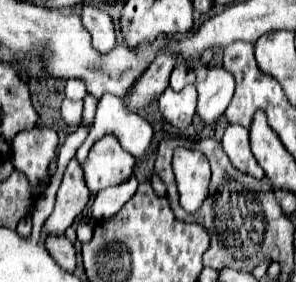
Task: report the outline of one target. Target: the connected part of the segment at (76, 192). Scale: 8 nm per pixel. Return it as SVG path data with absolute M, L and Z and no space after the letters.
M72 158L66 166L64 180L58 190L56 206L52 216L44 224L44 234L64 234L64 230L76 220L76 216L86 208L90 200L90 192L86 190L86 182L82 182L82 170L76 158Z

